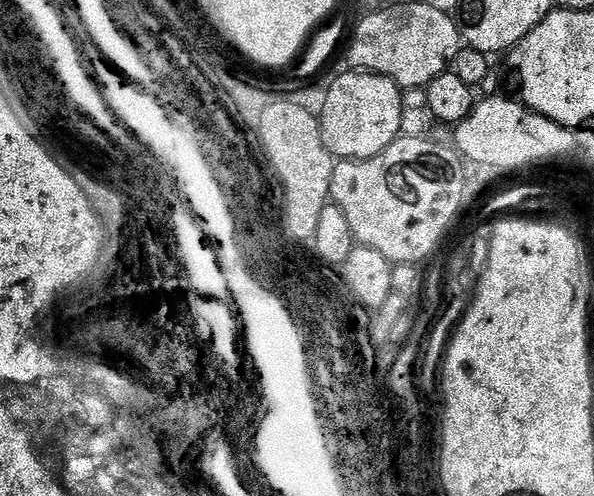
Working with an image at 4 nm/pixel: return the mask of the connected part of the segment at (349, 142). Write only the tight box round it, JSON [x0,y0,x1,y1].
[318,73,406,160]

